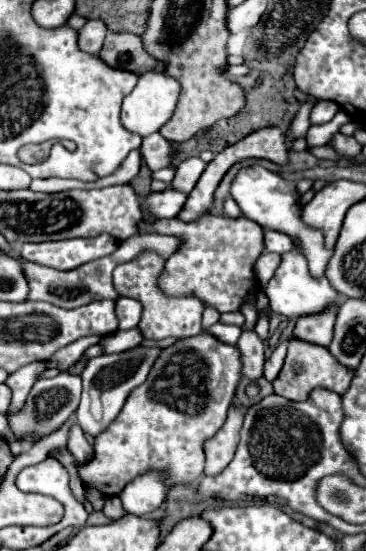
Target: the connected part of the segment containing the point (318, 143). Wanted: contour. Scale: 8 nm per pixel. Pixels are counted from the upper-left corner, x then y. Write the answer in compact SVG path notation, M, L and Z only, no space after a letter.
M340 111L328 125L312 125L312 127L308 129L308 133L306 133L308 151L310 151L312 147L322 147L322 145L326 145L326 143L338 133L338 129L340 129L344 123L348 123L348 121L350 121L348 115L346 115L344 111Z

